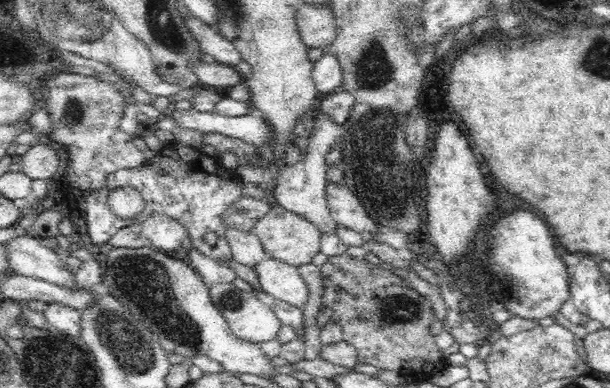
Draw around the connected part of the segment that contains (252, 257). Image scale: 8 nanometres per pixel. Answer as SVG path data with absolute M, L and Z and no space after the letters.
M227 226L226 239L232 249L232 258L239 263L252 267L268 258L260 237L253 231L244 232Z

